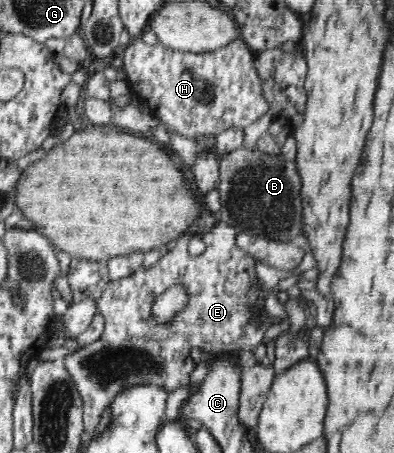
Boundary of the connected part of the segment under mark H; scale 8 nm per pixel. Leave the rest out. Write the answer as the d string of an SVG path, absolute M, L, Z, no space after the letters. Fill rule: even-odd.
M140 38L132 40L128 46L119 51L124 61L126 81L130 92L150 108L150 115L158 118L168 133L176 132L187 138L195 139L202 134L218 135L228 128L248 127L260 119L270 107L264 100L264 92L256 67L253 66L253 53L247 44L239 38L222 50L200 54L175 51L173 48L156 45L146 45Z

